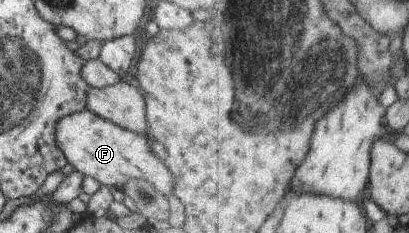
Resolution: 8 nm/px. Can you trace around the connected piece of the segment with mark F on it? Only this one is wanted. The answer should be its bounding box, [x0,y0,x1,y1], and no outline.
[55,109,175,196]

